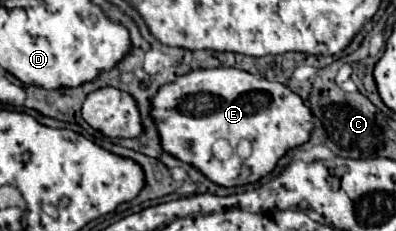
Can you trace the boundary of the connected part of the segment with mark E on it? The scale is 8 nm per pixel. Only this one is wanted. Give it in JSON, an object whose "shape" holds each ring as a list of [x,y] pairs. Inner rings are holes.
{"shape":[[[207,68],[207,70],[193,70],[185,76],[175,78],[169,84],[159,86],[155,96],[151,98],[151,116],[159,118],[157,122],[157,132],[161,146],[167,154],[175,156],[181,162],[191,164],[197,168],[201,174],[205,174],[213,184],[217,186],[243,186],[257,182],[259,178],[267,176],[277,160],[293,146],[303,144],[309,138],[311,132],[311,112],[303,104],[301,96],[291,92],[289,88],[269,82],[261,76],[253,76],[245,70],[237,68]],[[217,140],[227,140],[229,146],[233,148],[231,158],[219,160],[213,156],[213,144]],[[241,142],[247,142],[251,146],[247,156],[241,156],[237,146]]]}

